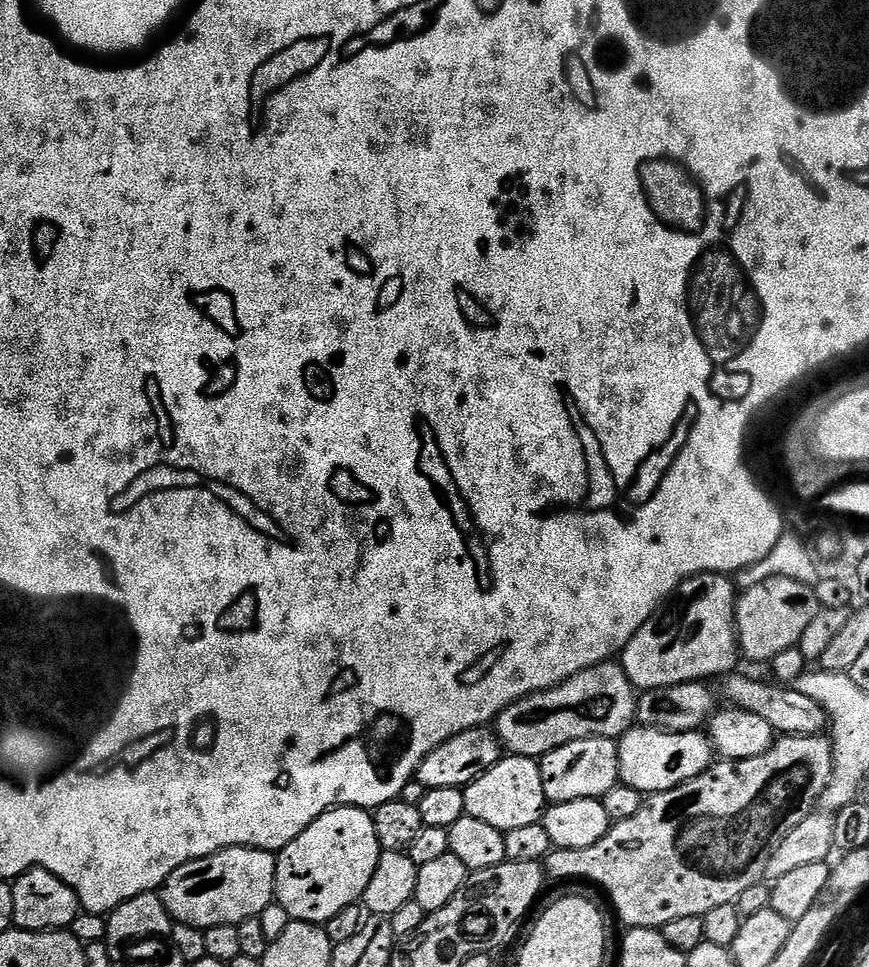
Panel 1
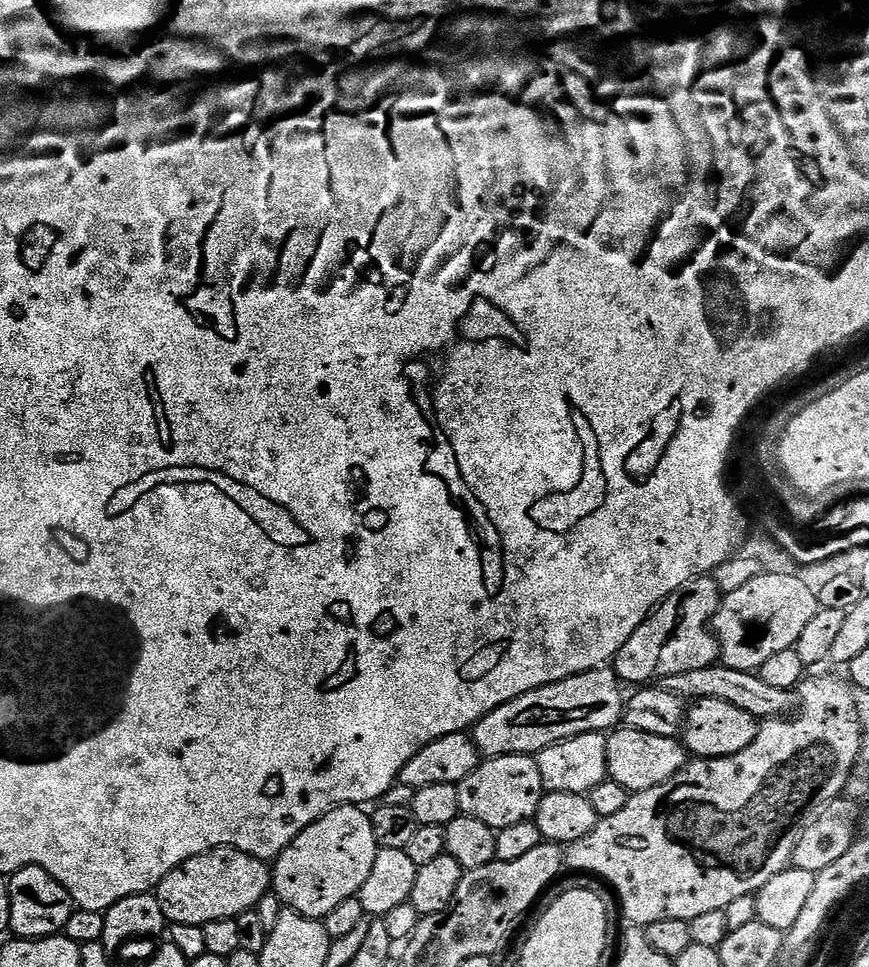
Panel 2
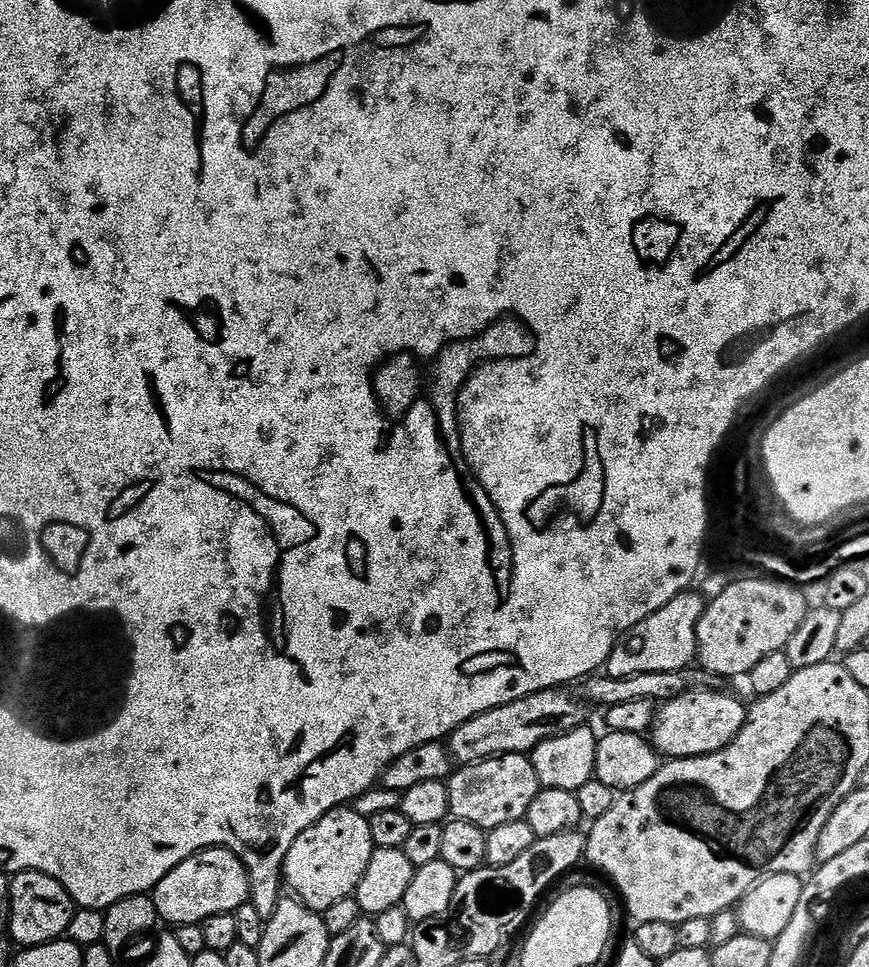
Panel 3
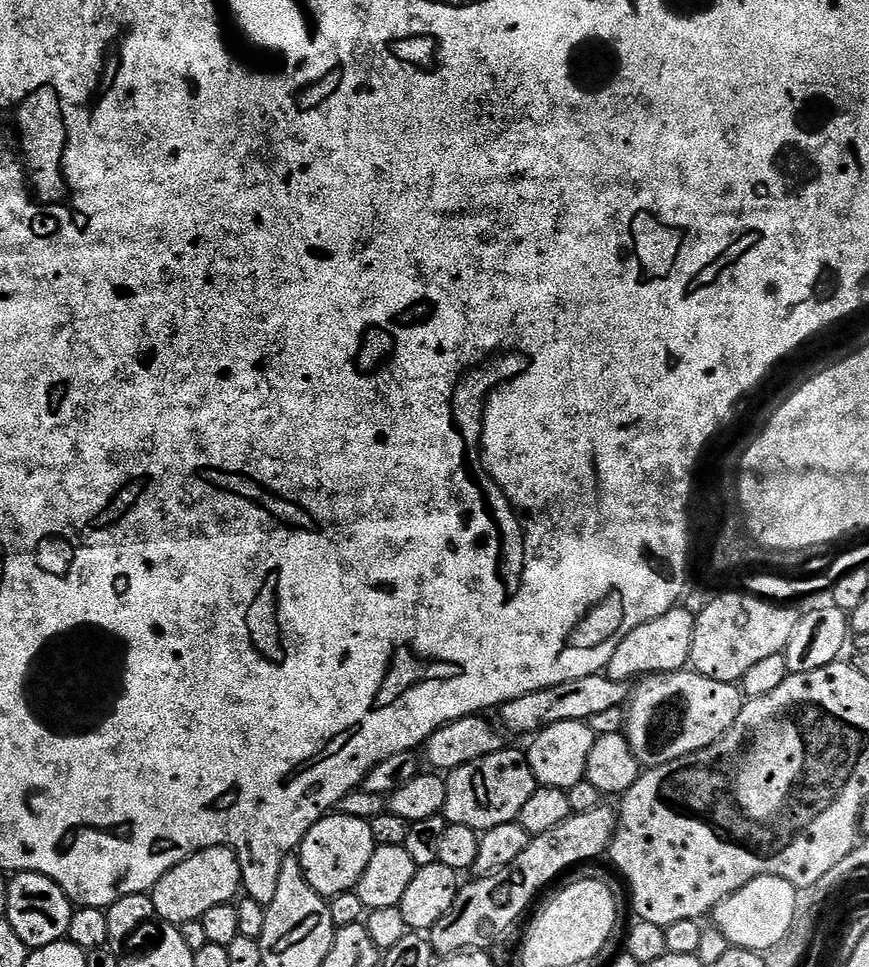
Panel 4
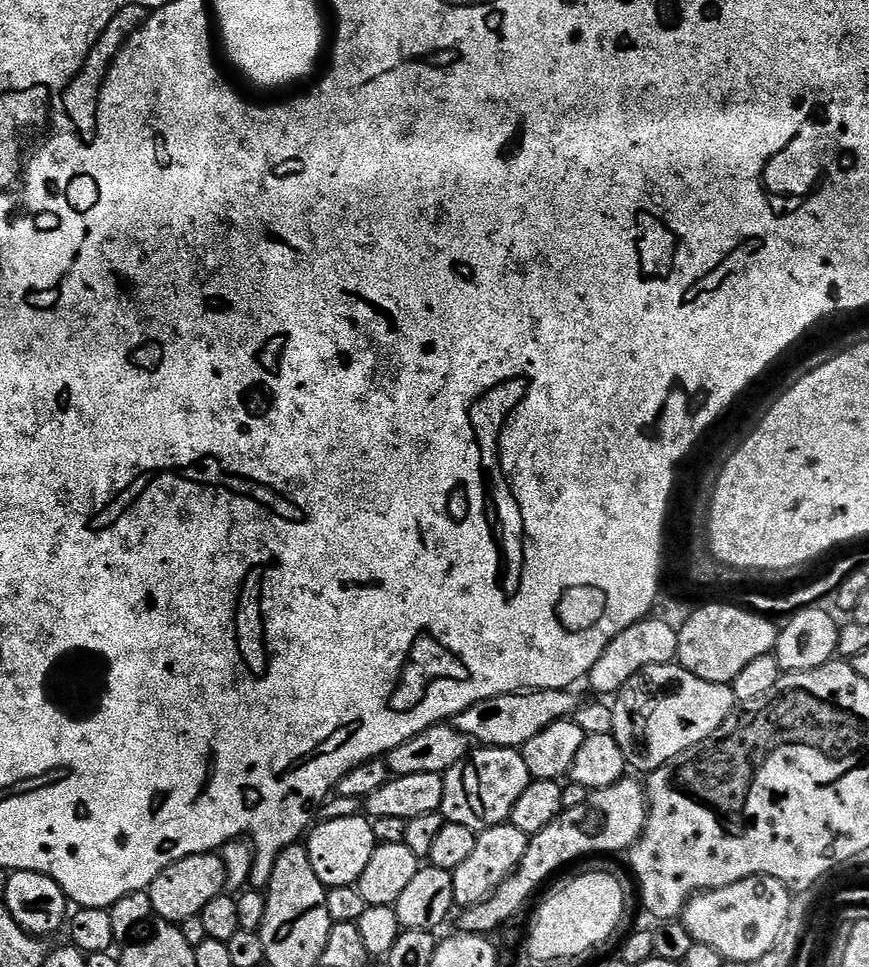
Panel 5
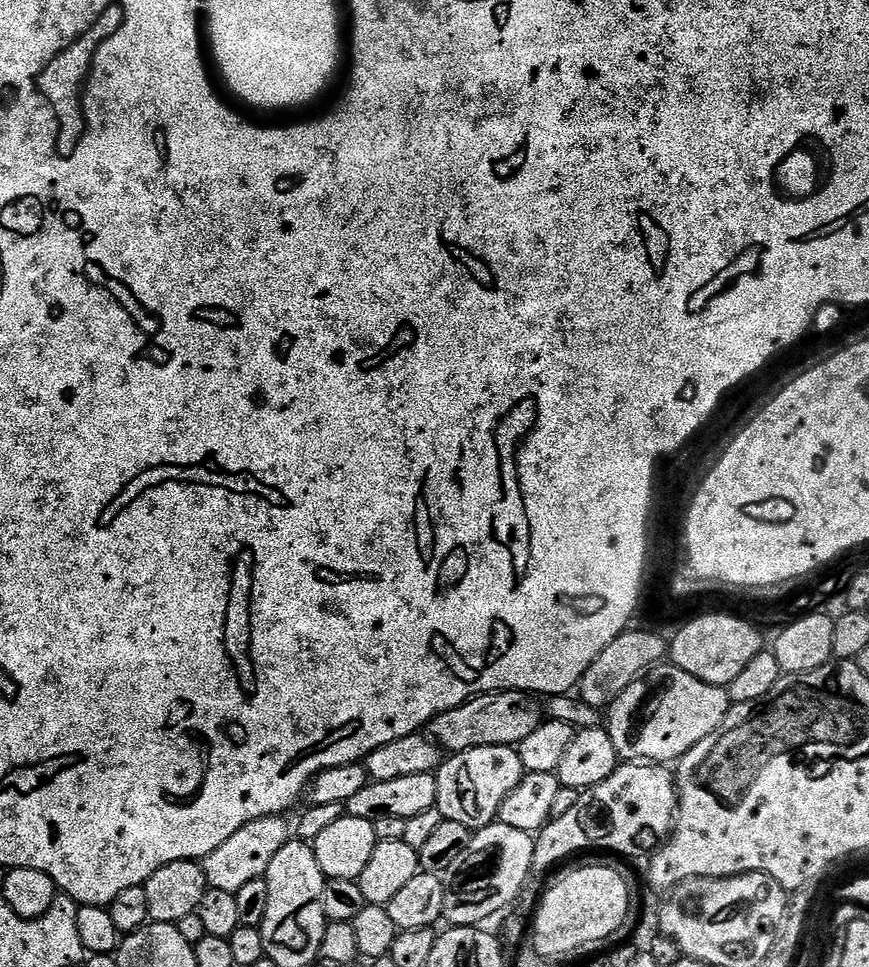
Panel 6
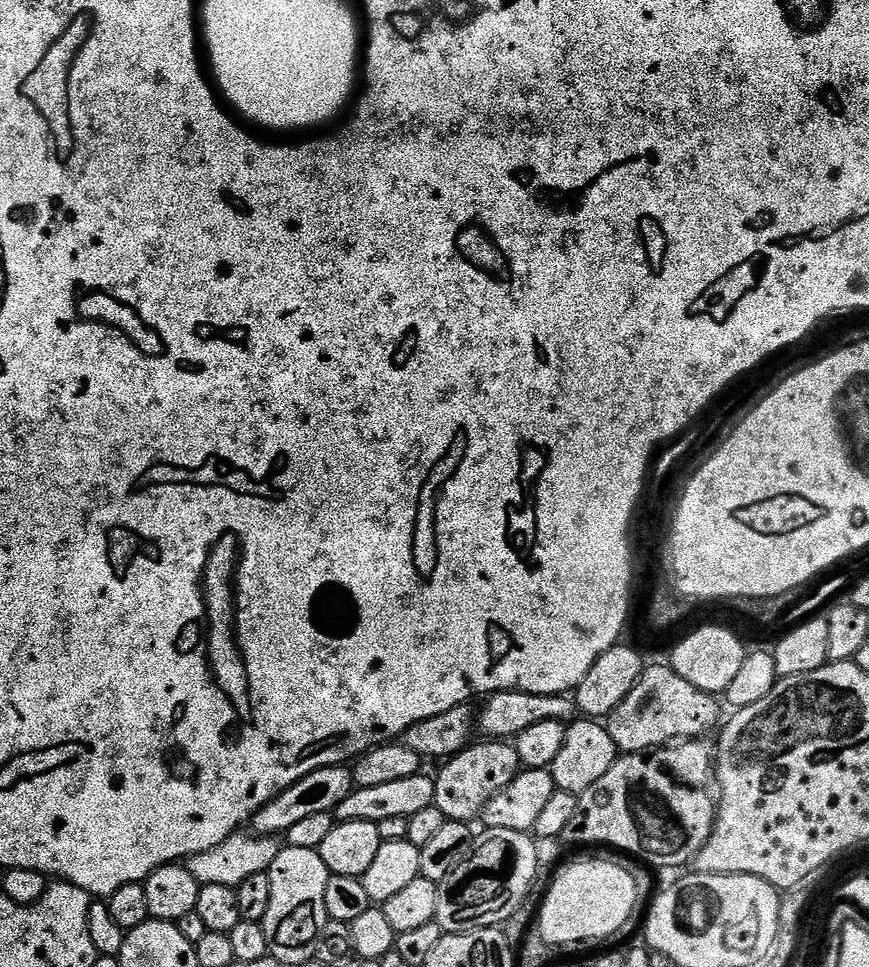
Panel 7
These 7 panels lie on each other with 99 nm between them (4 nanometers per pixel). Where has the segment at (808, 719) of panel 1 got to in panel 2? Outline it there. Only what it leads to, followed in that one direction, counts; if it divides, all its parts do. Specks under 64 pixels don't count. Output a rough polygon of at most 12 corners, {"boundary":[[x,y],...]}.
{"boundary":[[723,662],[662,676],[685,702],[718,698],[757,722],[784,718],[795,691]]}

